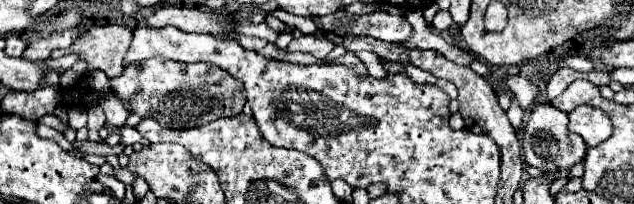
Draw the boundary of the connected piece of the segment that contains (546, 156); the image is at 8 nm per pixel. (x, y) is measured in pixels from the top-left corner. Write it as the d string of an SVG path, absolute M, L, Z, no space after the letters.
M537 105L529 113L525 123L523 151L525 151L527 165L537 167L541 171L563 171L583 161L587 153L587 145L583 143L581 135L575 135L567 129L567 113L555 109L553 105Z

